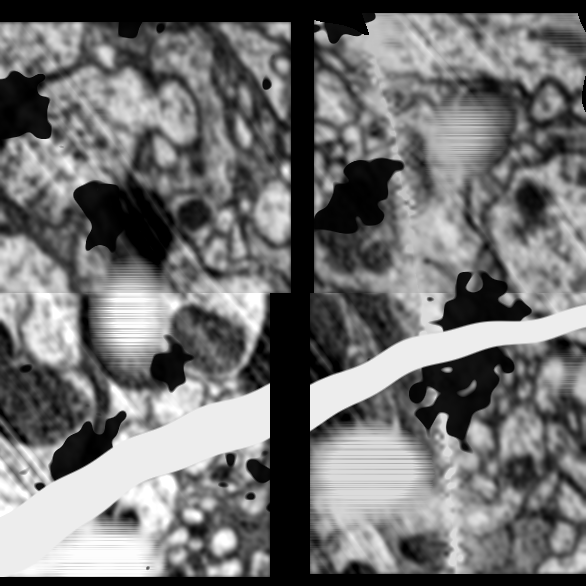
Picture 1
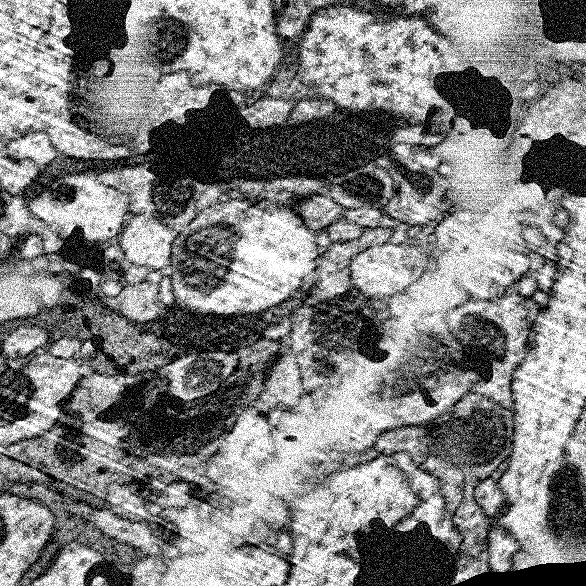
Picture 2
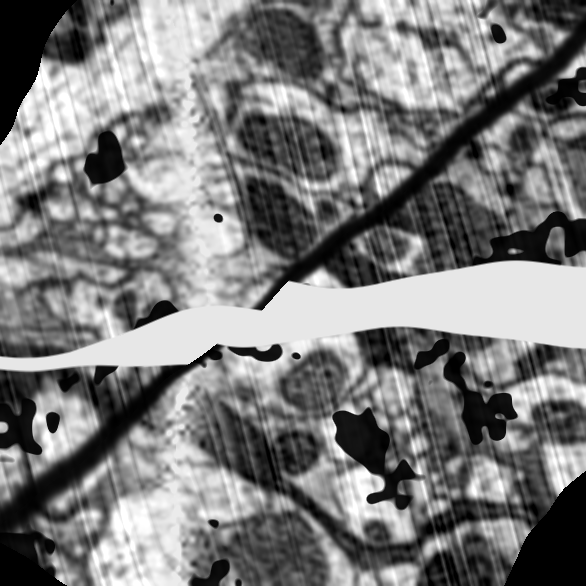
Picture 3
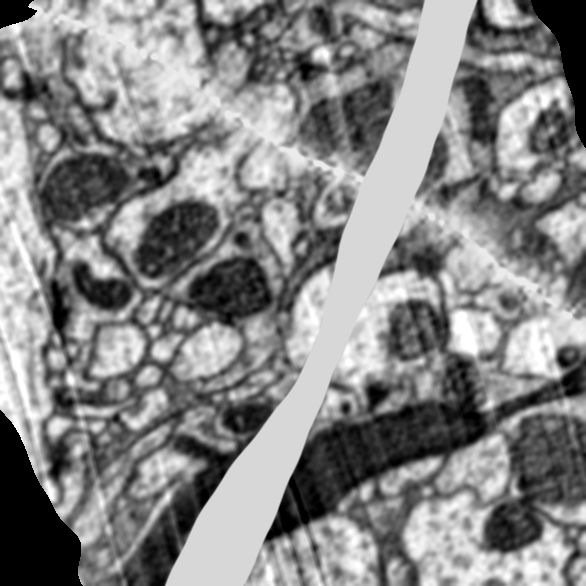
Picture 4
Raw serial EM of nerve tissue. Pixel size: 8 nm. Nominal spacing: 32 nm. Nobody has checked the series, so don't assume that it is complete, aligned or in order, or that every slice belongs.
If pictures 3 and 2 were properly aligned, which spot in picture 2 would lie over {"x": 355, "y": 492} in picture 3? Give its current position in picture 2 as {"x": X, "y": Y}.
{"x": 107, "y": 207}

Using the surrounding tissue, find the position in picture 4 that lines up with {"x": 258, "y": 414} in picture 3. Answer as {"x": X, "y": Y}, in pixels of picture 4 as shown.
{"x": 407, "y": 393}

